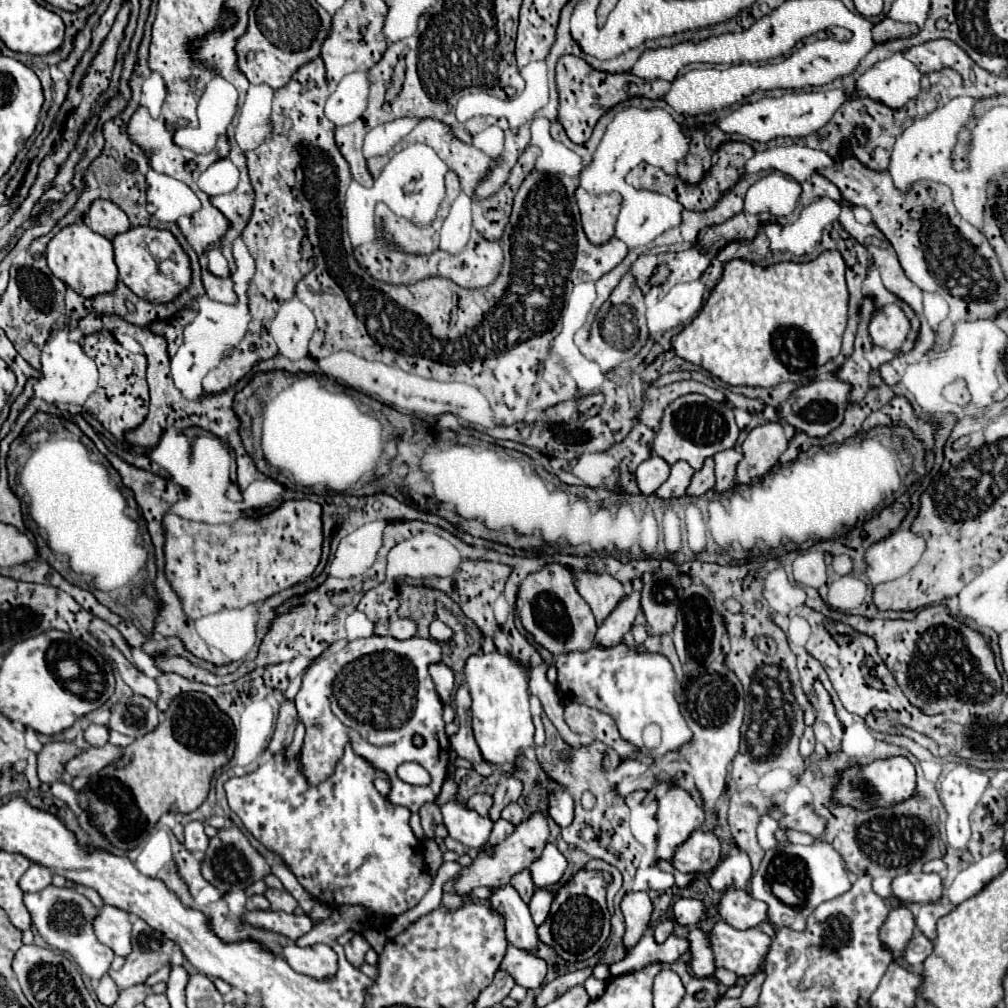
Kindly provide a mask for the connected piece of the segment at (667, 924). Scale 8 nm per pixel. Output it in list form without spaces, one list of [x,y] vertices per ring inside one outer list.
[[[663,920],[663,922],[657,924],[653,936],[655,936],[657,942],[665,942],[671,936],[671,932],[673,932],[673,922],[671,920]]]

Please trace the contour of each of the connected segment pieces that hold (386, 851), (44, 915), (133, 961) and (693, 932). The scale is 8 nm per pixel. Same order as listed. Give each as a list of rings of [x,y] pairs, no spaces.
[[[351,742],[345,746],[343,758],[337,762],[335,772],[321,784],[309,784],[303,774],[301,754],[295,758],[285,756],[285,748],[273,756],[275,760],[263,762],[255,772],[235,776],[225,782],[229,808],[241,818],[243,826],[271,852],[283,858],[289,870],[297,876],[299,884],[315,896],[315,900],[327,906],[341,904],[363,904],[373,910],[375,922],[383,924],[413,908],[425,892],[431,888],[431,874],[427,874],[425,860],[419,854],[419,840],[409,826],[409,810],[395,806],[381,796],[373,780],[381,774],[363,756],[351,750]]]
[[[45,888],[41,892],[27,892],[23,900],[27,910],[31,912],[33,926],[49,946],[71,954],[81,972],[91,980],[99,980],[103,974],[107,974],[115,954],[109,946],[101,944],[95,938],[91,920],[97,914],[97,908],[83,894],[73,888]]]
[[[143,920],[133,922],[133,950],[125,960],[121,970],[109,970],[109,976],[115,980],[119,990],[145,982],[145,978],[159,968],[167,966],[171,960],[171,952],[175,944],[167,940],[163,934],[151,930]]]
[[[693,926],[687,934],[689,940],[689,954],[691,954],[691,970],[697,978],[707,978],[713,974],[715,964],[713,964],[713,952],[709,938],[703,930]]]

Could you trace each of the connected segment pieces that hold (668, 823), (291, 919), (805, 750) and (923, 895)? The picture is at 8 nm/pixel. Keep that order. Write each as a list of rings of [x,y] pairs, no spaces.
[[[671,786],[657,808],[657,858],[671,860],[675,848],[689,838],[705,820],[705,812],[695,804],[691,794],[681,786]]]
[[[251,910],[245,914],[243,920],[255,926],[261,926],[261,928],[269,928],[277,934],[283,934],[291,942],[301,938],[313,928],[313,920],[307,914],[297,916],[293,912],[287,914],[283,910]]]
[[[807,726],[805,732],[803,732],[803,738],[801,738],[801,754],[803,756],[809,756],[815,748],[815,736],[813,736],[813,728]]]
[[[907,872],[893,880],[893,894],[905,904],[939,902],[943,896],[943,880],[939,874]]]

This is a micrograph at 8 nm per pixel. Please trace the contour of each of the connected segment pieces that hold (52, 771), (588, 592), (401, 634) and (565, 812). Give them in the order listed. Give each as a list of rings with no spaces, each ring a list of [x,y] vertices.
[[[49,742],[37,754],[37,774],[41,782],[57,782],[61,780],[61,772],[65,762],[79,754],[81,750],[71,742]]]
[[[577,570],[573,576],[577,580],[577,592],[591,606],[597,624],[601,624],[625,596],[623,584],[609,574],[591,574],[589,570]]]
[[[399,616],[389,618],[387,624],[377,624],[375,626],[375,634],[379,634],[379,636],[395,636],[399,640],[411,638],[411,636],[415,636],[415,632],[417,632],[415,622],[411,622],[411,618],[399,618]]]
[[[545,788],[547,792],[547,804],[549,804],[549,814],[551,818],[561,826],[569,826],[573,820],[573,798],[567,794],[567,790],[555,788]]]

